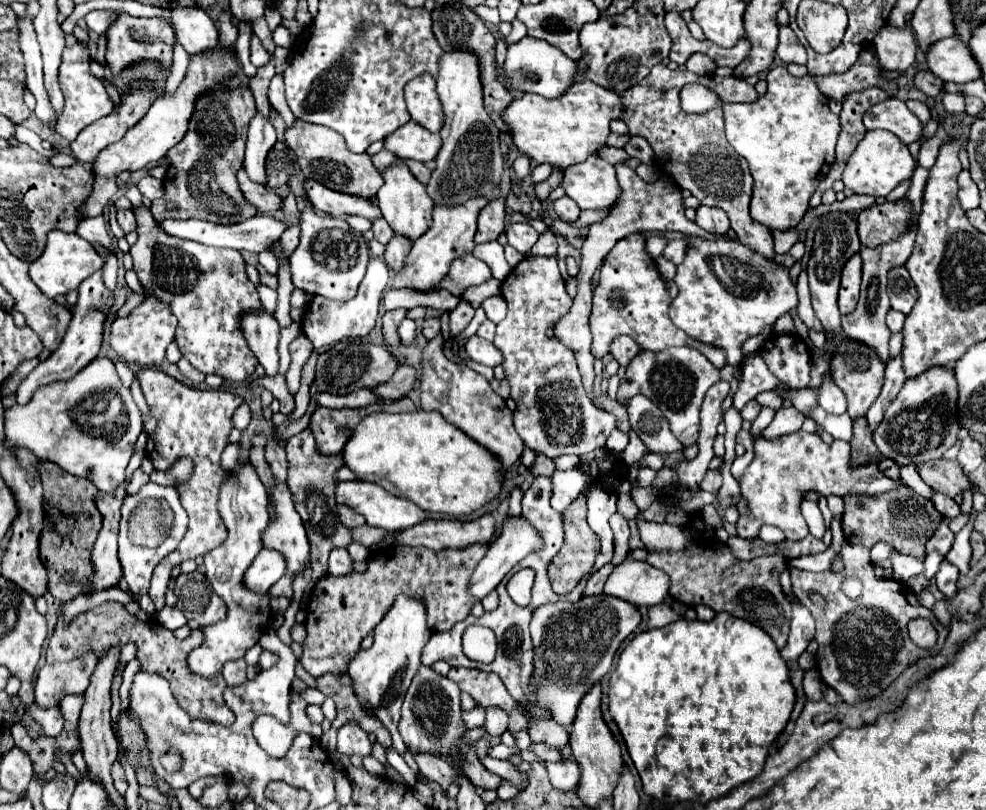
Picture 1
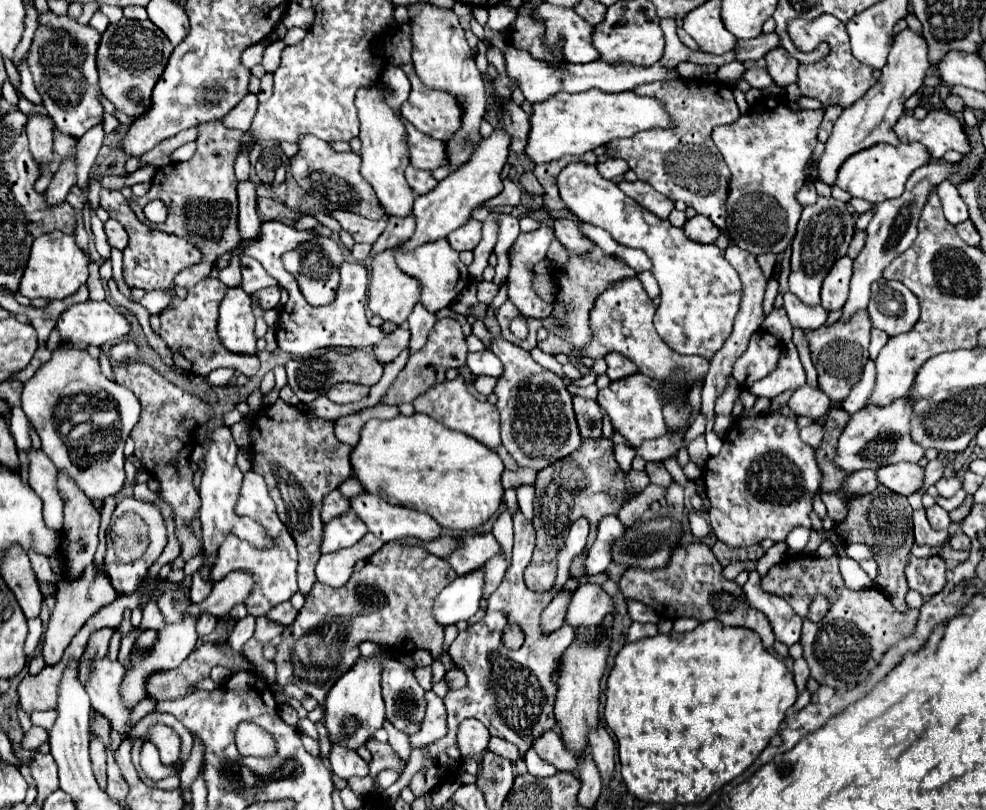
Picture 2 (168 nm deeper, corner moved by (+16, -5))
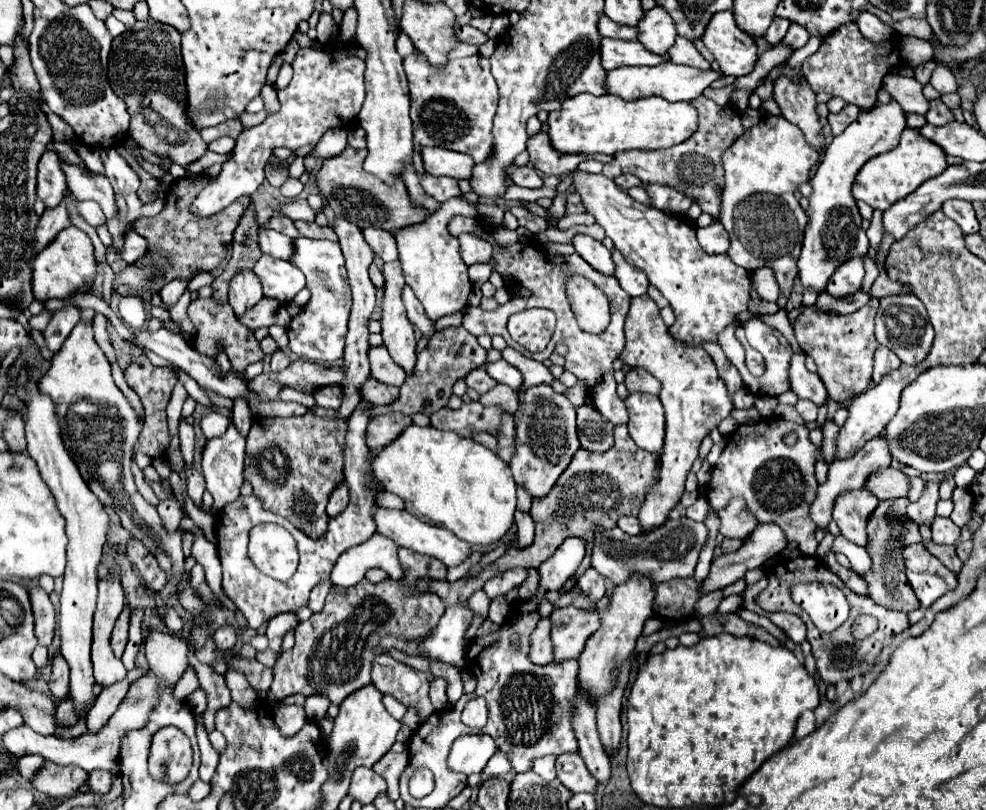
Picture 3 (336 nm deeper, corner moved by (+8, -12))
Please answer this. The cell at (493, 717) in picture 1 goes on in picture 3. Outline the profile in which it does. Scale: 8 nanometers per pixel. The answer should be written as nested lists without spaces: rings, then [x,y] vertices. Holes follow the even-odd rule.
[[[472,733],[472,735],[462,735],[454,741],[452,751],[448,755],[448,765],[454,771],[472,775],[472,773],[482,773],[486,767],[488,759],[498,751],[494,739],[486,733]]]

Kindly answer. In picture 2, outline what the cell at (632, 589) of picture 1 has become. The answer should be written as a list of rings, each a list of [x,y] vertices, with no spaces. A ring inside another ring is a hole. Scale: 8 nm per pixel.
[[[582,584],[572,594],[564,620],[574,630],[580,626],[590,628],[590,626],[598,626],[604,616],[612,614],[612,610],[614,610],[612,598],[600,586]]]

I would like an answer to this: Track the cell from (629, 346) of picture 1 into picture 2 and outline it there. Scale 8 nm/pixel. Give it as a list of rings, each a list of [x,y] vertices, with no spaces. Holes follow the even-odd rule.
[[[610,352],[610,354],[606,356],[606,362],[608,362],[606,374],[610,376],[610,380],[620,380],[620,378],[624,378],[624,376],[632,376],[632,374],[638,372],[636,364],[632,364],[626,356],[616,354],[616,352]]]

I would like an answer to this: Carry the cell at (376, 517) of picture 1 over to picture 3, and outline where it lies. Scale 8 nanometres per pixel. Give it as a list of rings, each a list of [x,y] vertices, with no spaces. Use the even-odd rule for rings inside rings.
[[[378,507],[376,513],[374,513],[374,521],[376,521],[378,533],[384,535],[384,537],[390,537],[398,547],[406,547],[406,549],[412,549],[412,551],[416,551],[416,553],[436,557],[436,559],[440,559],[446,567],[460,565],[460,563],[468,557],[468,553],[470,553],[470,545],[464,543],[462,539],[456,539],[456,535],[454,535],[452,531],[448,531],[448,529],[444,529],[444,527],[438,527],[438,525],[422,523],[420,519],[416,519],[416,517],[410,515],[408,511]]]

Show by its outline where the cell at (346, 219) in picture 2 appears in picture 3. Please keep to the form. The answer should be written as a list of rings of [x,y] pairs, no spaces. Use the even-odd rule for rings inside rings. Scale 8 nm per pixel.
[[[368,227],[368,229],[362,229],[362,235],[364,235],[366,243],[372,247],[374,255],[382,257],[382,261],[394,261],[398,257],[396,239],[390,231]]]

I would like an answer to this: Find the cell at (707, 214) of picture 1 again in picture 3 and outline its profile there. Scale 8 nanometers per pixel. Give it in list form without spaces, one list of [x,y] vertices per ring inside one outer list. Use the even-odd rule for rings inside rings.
[[[712,223],[712,225],[704,227],[704,229],[696,229],[696,235],[698,235],[700,247],[706,253],[718,255],[718,253],[726,253],[728,247],[730,247],[728,233],[726,233],[726,229],[720,223]]]

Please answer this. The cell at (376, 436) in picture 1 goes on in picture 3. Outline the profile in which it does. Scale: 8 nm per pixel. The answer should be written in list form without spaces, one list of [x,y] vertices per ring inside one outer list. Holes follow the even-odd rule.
[[[408,425],[376,455],[374,475],[384,491],[404,499],[406,511],[426,523],[450,529],[470,545],[490,545],[514,523],[516,483],[508,463],[454,431]]]

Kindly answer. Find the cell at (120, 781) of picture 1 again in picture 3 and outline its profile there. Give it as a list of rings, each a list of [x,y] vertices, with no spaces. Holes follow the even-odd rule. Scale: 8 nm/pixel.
[[[92,771],[90,773],[90,789],[94,793],[108,793],[112,785],[112,773],[110,771]]]

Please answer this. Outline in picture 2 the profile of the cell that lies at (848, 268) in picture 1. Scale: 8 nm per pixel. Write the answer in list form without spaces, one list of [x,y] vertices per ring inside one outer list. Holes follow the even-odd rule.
[[[844,256],[832,266],[822,284],[822,306],[828,312],[838,310],[846,304],[850,278],[852,278],[852,260]]]

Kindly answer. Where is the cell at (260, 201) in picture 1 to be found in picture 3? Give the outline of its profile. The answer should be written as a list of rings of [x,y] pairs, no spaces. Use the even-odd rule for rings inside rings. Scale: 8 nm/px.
[[[296,221],[296,229],[304,235],[304,237],[324,237],[324,239],[336,239],[336,233],[334,233],[334,229],[330,229],[330,227],[320,227],[320,225],[316,225],[316,223],[306,223],[306,221]]]

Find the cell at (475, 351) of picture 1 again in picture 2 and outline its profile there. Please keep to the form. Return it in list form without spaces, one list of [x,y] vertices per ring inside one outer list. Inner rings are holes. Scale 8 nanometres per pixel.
[[[490,350],[470,352],[470,354],[468,354],[468,360],[466,360],[466,366],[468,366],[470,372],[476,374],[476,376],[486,374],[486,376],[496,376],[496,378],[500,378],[500,376],[502,376],[502,370],[504,370],[504,366],[500,364],[498,356],[492,354]]]

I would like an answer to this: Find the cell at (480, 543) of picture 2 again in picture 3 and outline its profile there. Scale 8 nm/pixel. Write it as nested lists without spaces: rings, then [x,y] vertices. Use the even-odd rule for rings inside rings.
[[[514,567],[514,569],[508,569],[492,579],[488,579],[484,583],[484,593],[494,599],[498,595],[506,595],[514,585],[520,585],[522,581],[526,579],[526,569],[520,569],[520,567]]]

